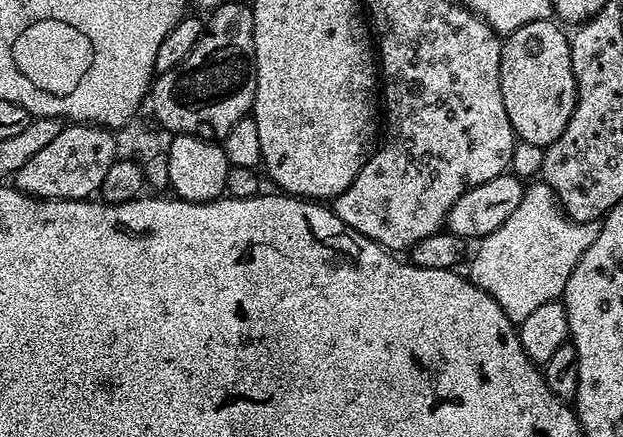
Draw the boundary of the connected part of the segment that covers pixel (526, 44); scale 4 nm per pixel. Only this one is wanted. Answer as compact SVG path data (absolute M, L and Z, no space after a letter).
M540 18L523 24L523 28L511 32L501 43L499 84L503 92L503 108L507 108L507 120L511 120L514 135L520 141L522 138L529 146L550 146L567 126L567 120L577 99L577 85L571 68L571 38L560 28L562 29L556 21Z

